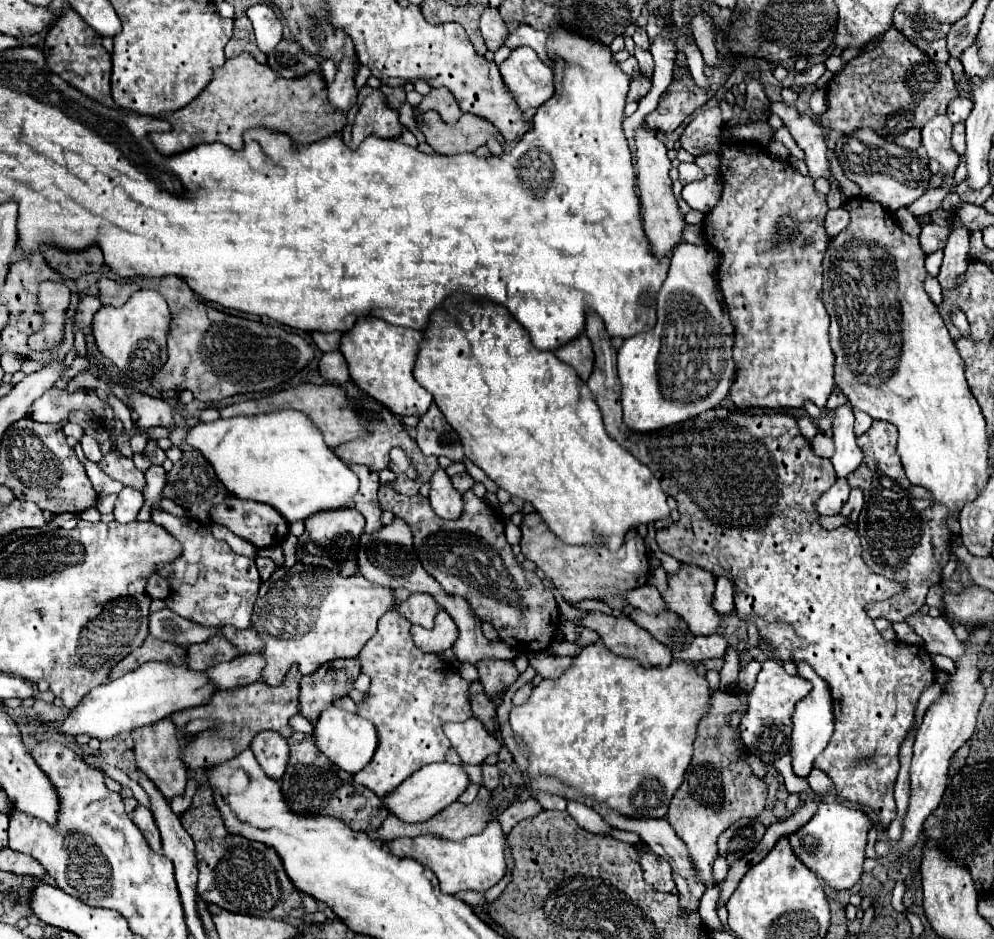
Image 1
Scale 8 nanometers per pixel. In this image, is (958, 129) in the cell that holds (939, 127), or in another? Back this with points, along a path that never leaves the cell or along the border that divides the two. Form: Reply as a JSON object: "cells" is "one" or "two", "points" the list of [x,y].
{"cells":"two","points":[[954,125],[952,129],[952,135],[950,135],[951,144],[953,150],[956,150],[957,154],[960,155]]}

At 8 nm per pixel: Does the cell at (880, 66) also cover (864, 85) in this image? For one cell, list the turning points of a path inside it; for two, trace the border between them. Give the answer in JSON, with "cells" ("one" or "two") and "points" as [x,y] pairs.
{"cells":"one","points":[[872,75]]}

